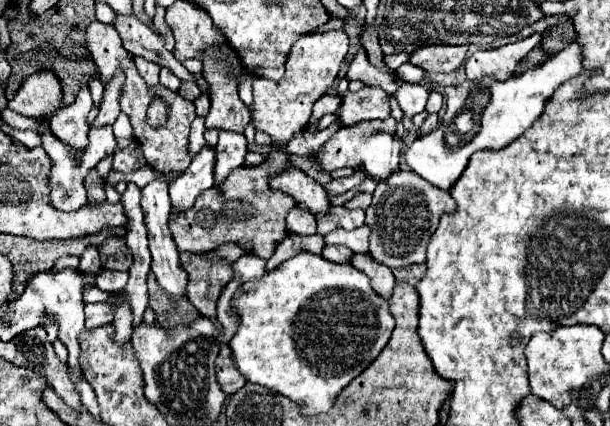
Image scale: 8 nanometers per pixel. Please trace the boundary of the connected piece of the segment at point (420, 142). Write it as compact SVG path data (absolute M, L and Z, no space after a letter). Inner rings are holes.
M578 41L564 47L560 53L548 57L542 65L536 65L522 75L510 75L506 81L494 77L482 77L476 81L464 81L456 87L446 87L446 113L438 127L426 137L418 137L404 159L412 171L422 175L426 181L448 191L452 183L466 169L472 153L480 149L502 149L518 139L540 115L552 93L568 79L584 71L584 53Z

